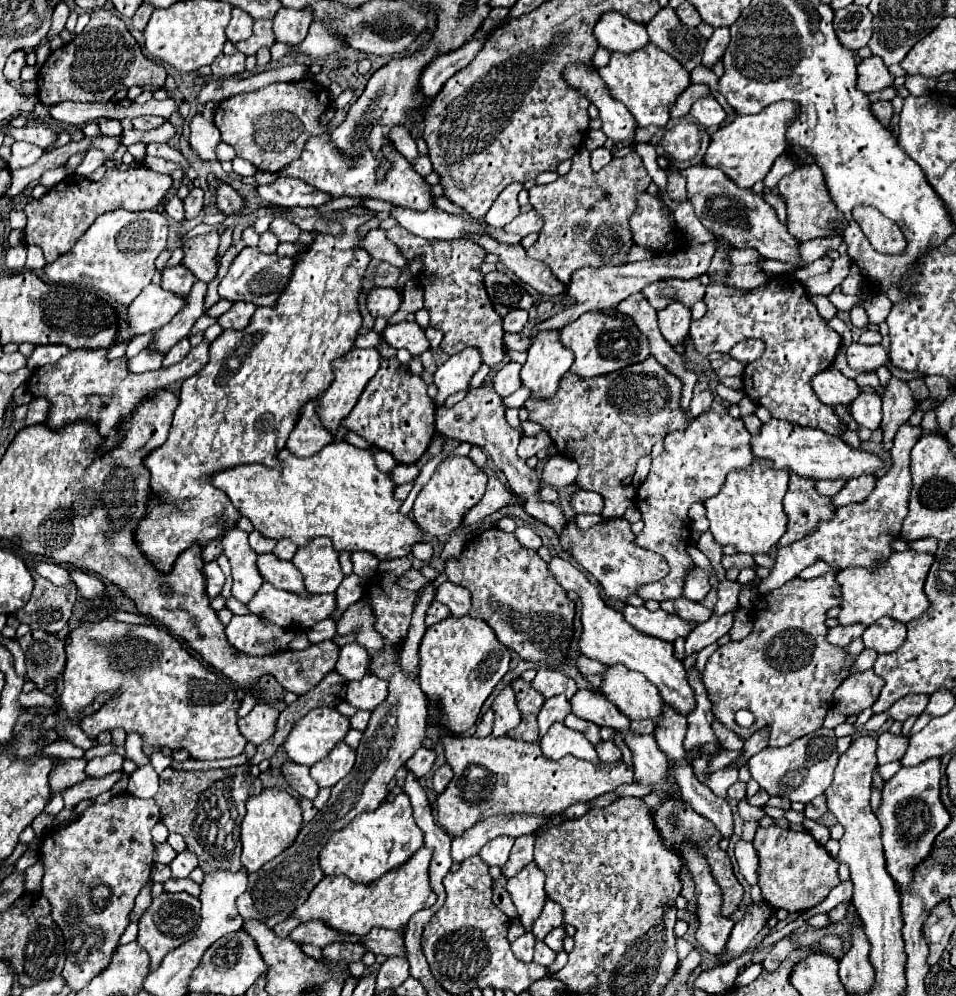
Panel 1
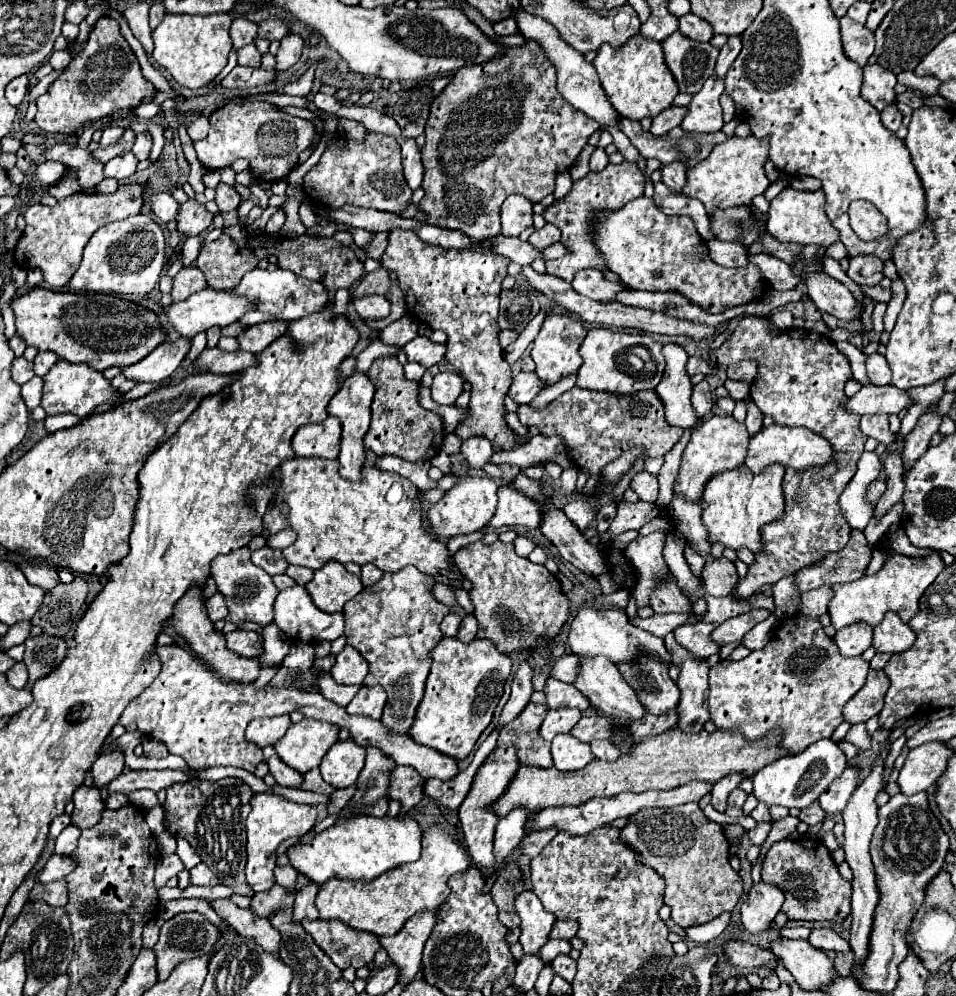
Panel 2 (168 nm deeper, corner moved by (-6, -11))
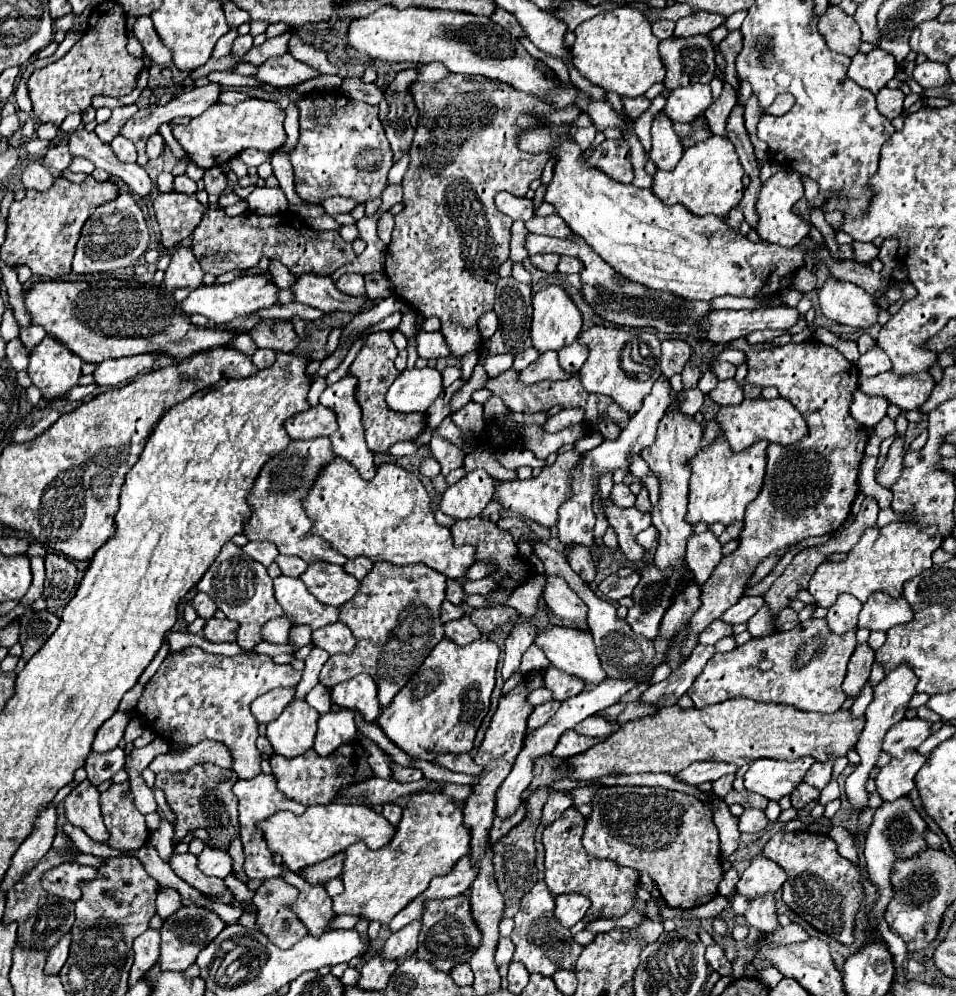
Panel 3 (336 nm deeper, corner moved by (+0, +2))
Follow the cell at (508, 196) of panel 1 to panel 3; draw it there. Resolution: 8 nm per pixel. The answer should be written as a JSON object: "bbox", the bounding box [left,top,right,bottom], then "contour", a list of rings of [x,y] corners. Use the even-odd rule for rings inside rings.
{"bbox":[496,193,534,221],"contour":[[[498,193],[496,205],[504,215],[508,215],[512,219],[528,221],[534,217],[534,203],[526,197],[514,197],[510,193]]]}

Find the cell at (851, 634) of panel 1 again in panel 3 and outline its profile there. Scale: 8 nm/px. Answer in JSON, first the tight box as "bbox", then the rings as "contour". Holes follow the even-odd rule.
{"bbox":[826,595,862,633],"contour":[[[840,595],[836,603],[828,609],[826,621],[832,633],[846,633],[858,625],[858,613],[862,609],[862,603],[856,597]]]}

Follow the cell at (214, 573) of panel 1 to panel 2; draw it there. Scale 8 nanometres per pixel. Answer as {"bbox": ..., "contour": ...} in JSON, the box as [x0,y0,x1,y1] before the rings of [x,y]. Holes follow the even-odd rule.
{"bbox":[206,592,228,622],"contour":[[[216,592],[214,596],[210,596],[206,600],[206,608],[208,608],[208,616],[212,622],[218,622],[222,618],[228,618],[228,608],[226,608],[226,598],[224,594]]]}

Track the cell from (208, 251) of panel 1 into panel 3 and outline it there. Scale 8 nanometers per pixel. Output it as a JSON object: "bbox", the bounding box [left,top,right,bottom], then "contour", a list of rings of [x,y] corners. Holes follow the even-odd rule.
{"bbox":[192,209,354,275],"contour":[[[208,209],[200,225],[192,233],[192,251],[204,273],[222,275],[234,269],[256,267],[262,257],[278,259],[294,275],[314,273],[332,275],[338,267],[354,259],[352,245],[346,243],[338,231],[314,231],[300,217],[276,213],[276,215],[256,215],[246,211],[238,217],[228,217],[224,209]]]}

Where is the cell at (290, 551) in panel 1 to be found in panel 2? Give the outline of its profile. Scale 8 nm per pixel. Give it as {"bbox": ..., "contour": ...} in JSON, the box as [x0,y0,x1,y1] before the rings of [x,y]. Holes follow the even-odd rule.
{"bbox":[286,564,312,586],"contour":[[[290,564],[288,568],[286,568],[286,574],[290,576],[290,578],[294,578],[296,580],[296,584],[300,584],[300,586],[304,586],[310,578],[312,578],[312,570],[308,570],[306,566],[294,566],[294,564]]]}

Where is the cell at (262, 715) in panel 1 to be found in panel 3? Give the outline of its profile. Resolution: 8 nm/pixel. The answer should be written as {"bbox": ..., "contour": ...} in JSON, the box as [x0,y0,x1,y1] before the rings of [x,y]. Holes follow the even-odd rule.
{"bbox":[252,687,296,723],"contour":[[[278,687],[264,693],[256,701],[252,701],[252,713],[256,721],[258,723],[274,721],[282,713],[282,709],[294,699],[294,693],[296,693],[296,687]]]}

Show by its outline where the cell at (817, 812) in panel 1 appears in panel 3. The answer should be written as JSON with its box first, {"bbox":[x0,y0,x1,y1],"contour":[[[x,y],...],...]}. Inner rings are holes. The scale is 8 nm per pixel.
{"bbox":[790,783,820,809],"contour":[[[800,783],[800,785],[790,793],[792,807],[794,807],[794,809],[802,809],[802,807],[806,807],[808,803],[816,801],[816,799],[818,799],[818,795],[820,795],[820,791],[818,791],[818,789],[814,789],[814,787],[806,785],[806,783]]]}

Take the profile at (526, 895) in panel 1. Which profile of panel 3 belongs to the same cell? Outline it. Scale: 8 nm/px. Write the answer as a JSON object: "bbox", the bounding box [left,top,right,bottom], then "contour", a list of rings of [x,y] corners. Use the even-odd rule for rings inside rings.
{"bbox":[512,881,584,977],"contour":[[[538,881],[532,887],[532,891],[526,893],[526,897],[522,897],[520,911],[514,917],[512,941],[516,945],[512,961],[522,963],[528,969],[528,973],[538,973],[542,977],[552,977],[558,969],[574,971],[576,959],[584,949],[580,943],[576,943],[570,929],[562,927],[554,917],[554,897],[550,895],[544,881]]]}

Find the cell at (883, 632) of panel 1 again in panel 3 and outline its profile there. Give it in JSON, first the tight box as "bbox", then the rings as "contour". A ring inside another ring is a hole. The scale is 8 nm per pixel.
{"bbox":[858,591,912,631],"contour":[[[876,591],[864,603],[858,627],[866,627],[870,631],[888,631],[894,625],[912,621],[912,617],[912,607],[904,597],[890,597],[888,593]]]}

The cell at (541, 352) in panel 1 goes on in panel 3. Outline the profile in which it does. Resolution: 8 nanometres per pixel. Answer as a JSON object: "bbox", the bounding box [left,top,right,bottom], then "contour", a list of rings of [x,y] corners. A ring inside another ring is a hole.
{"bbox":[532,285,582,353],"contour":[[[548,285],[548,287],[540,289],[532,297],[532,305],[534,305],[532,343],[540,353],[558,351],[558,349],[562,349],[562,345],[570,345],[570,341],[574,341],[578,337],[580,327],[582,327],[582,315],[578,311],[578,307],[574,305],[574,301],[570,299],[570,295],[564,291],[564,287]]]}

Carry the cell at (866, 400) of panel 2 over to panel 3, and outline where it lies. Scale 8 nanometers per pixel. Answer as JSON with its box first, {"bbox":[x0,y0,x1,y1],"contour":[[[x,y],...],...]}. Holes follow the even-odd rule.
{"bbox":[860,371,936,411],"contour":[[[886,371],[878,377],[860,375],[860,389],[864,393],[886,397],[902,411],[918,411],[928,401],[934,385],[936,381],[928,371],[914,375],[896,375],[894,371]]]}

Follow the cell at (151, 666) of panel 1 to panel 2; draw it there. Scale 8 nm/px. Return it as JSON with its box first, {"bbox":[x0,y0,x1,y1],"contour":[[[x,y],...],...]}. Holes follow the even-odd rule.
{"bbox":[118,644,458,780],"contour":[[[176,644],[156,646],[154,654],[162,662],[160,674],[138,698],[134,698],[126,706],[118,722],[122,726],[136,724],[136,730],[140,734],[164,742],[170,754],[182,756],[194,770],[204,770],[210,766],[236,766],[254,772],[258,762],[262,762],[262,750],[258,750],[252,742],[246,742],[244,730],[248,722],[252,722],[254,718],[282,716],[296,710],[306,718],[324,720],[346,728],[352,740],[360,746],[384,746],[384,750],[388,750],[388,754],[392,754],[398,764],[416,768],[424,778],[448,780],[458,774],[454,758],[412,742],[410,736],[400,738],[400,734],[388,734],[382,722],[364,716],[352,716],[342,706],[326,700],[318,692],[300,692],[292,686],[268,686],[268,690],[256,690],[252,684],[224,682],[214,676],[198,658]]]}

